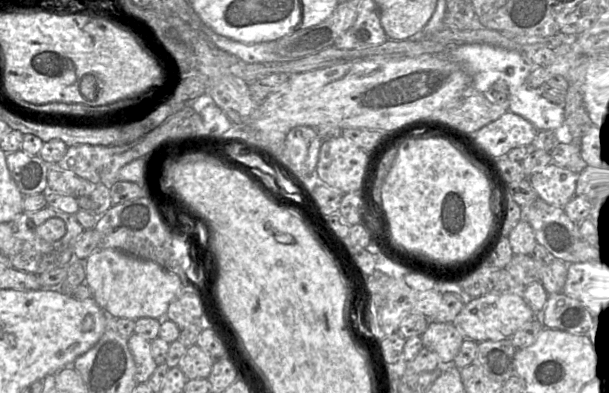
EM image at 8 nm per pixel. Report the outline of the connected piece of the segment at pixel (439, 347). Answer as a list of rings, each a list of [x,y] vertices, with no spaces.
[[[430,321],[421,338],[423,347],[436,352],[443,365],[452,365],[465,336],[453,323]]]

